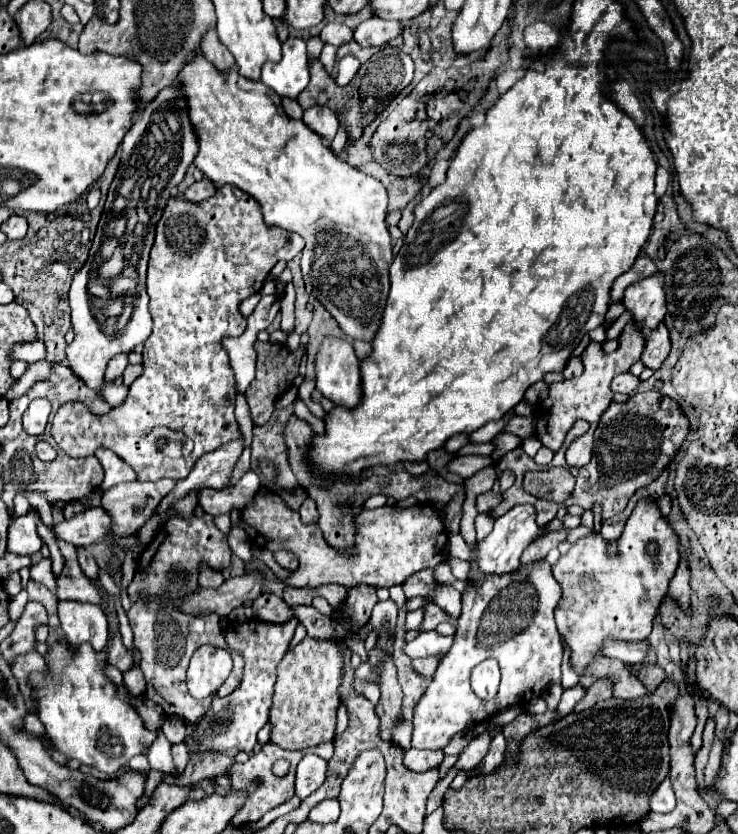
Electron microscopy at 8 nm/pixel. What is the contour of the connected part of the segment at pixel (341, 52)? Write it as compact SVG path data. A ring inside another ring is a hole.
M350 40L350 42L346 42L346 44L342 44L342 46L338 48L338 52L336 52L336 60L340 60L340 58L346 56L346 54L354 54L354 56L362 58L362 62L364 62L364 58L368 60L368 52L362 54L362 52L360 52L360 46L358 46L354 40Z

